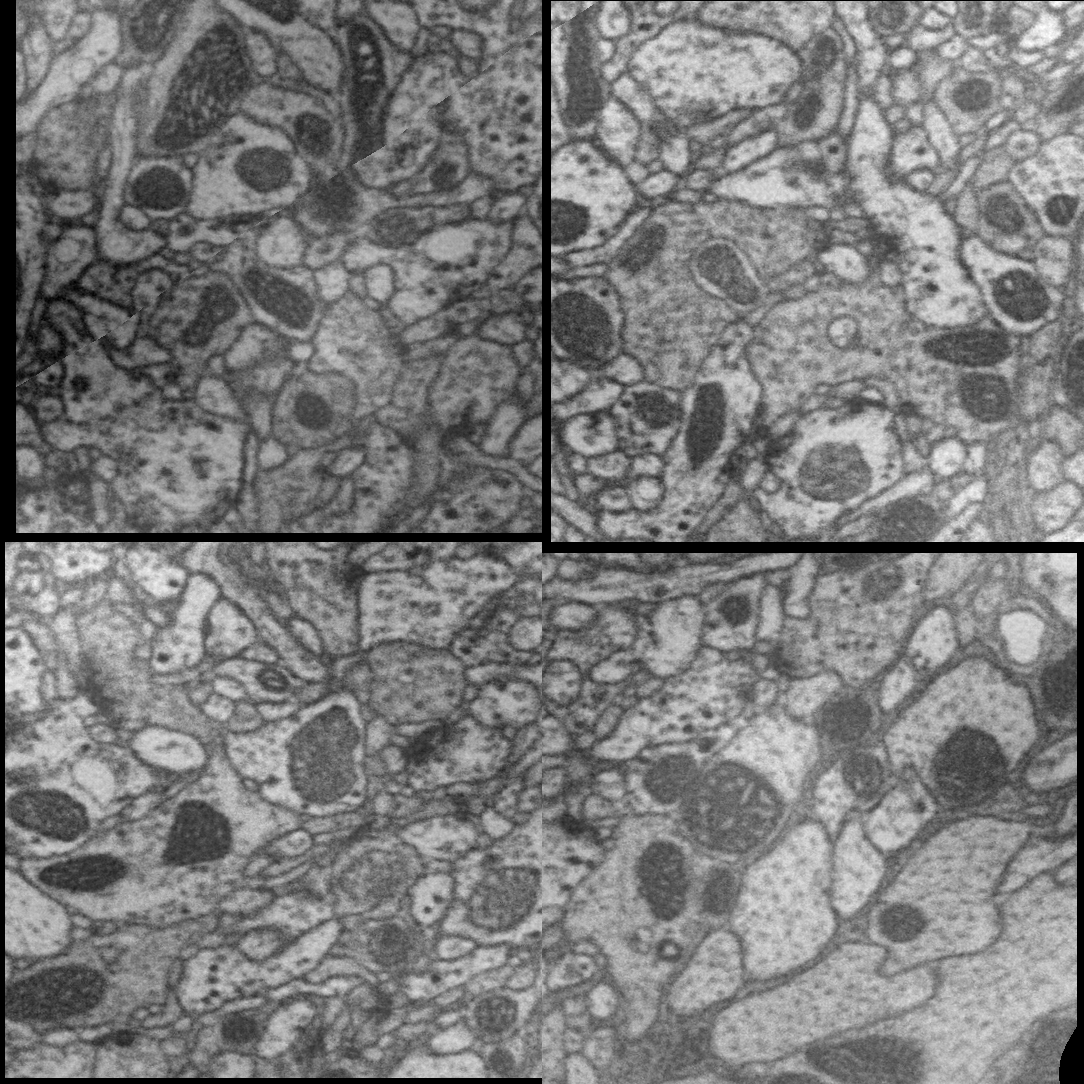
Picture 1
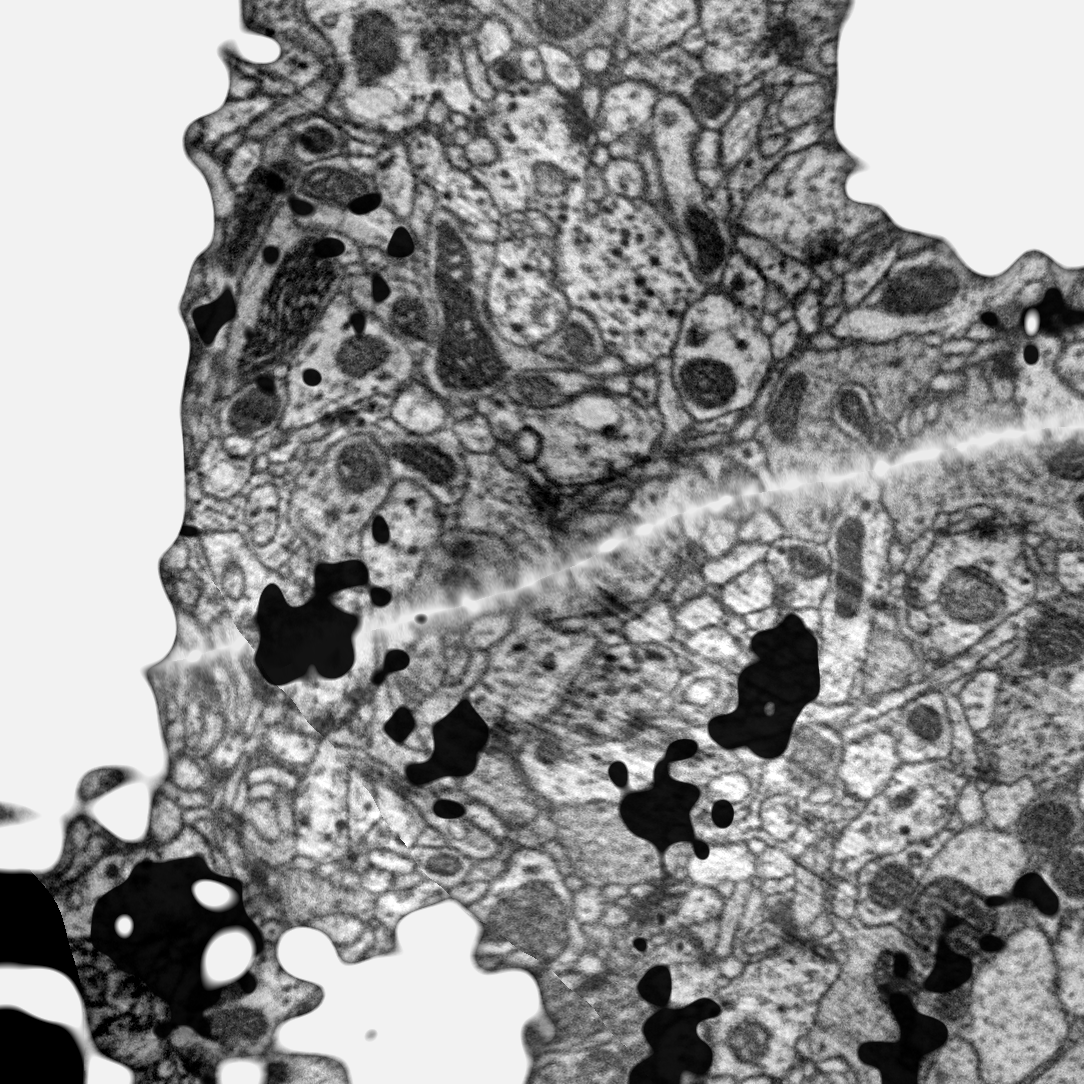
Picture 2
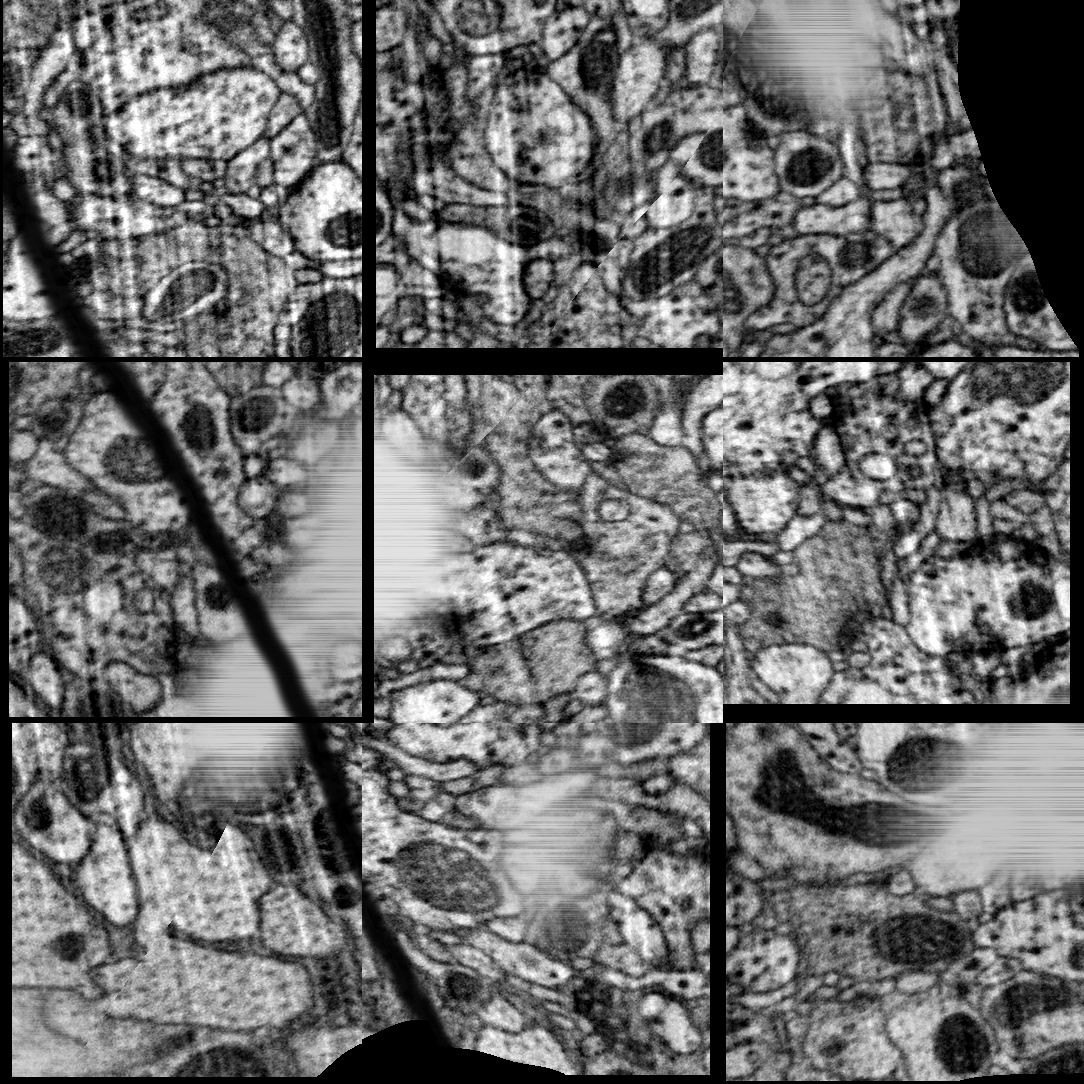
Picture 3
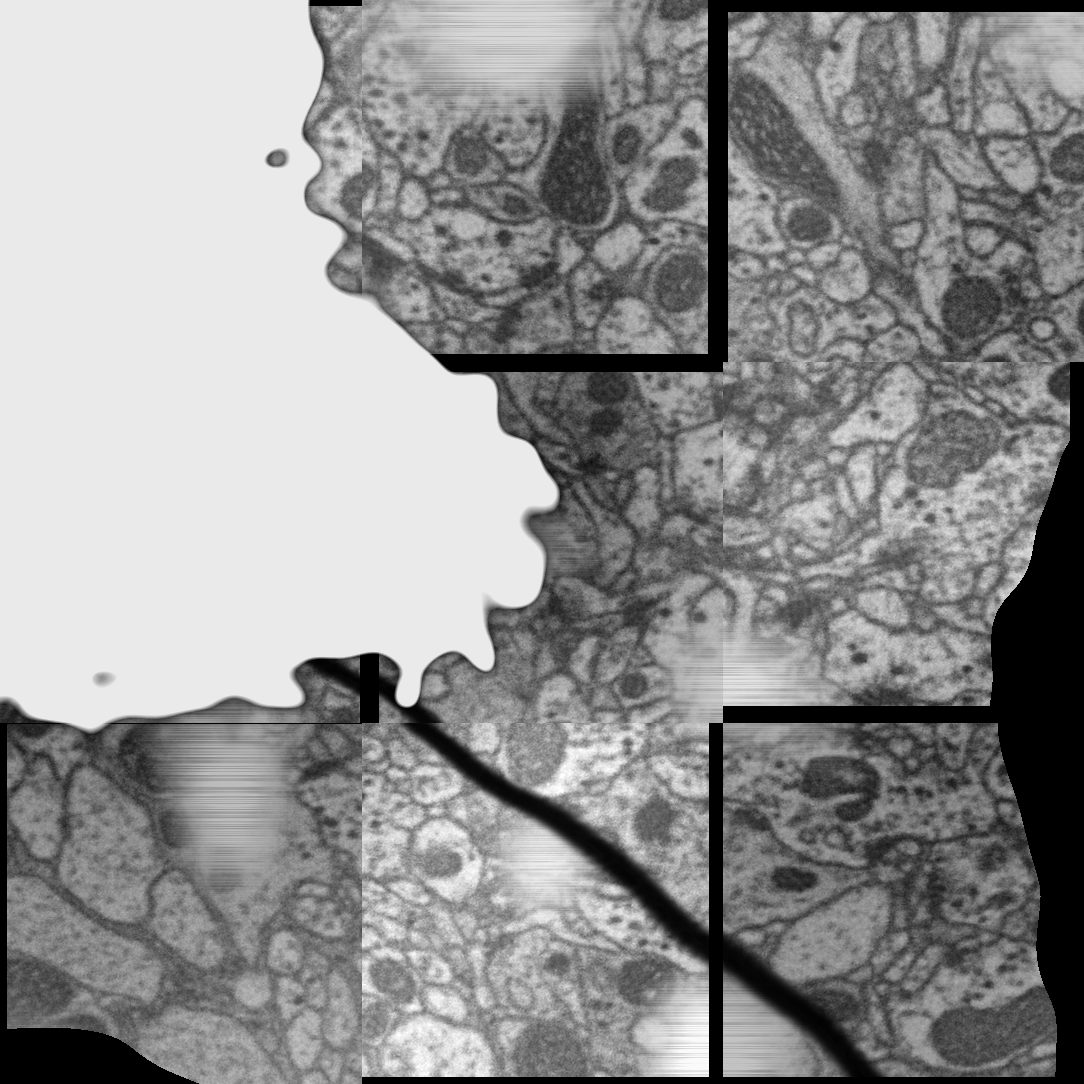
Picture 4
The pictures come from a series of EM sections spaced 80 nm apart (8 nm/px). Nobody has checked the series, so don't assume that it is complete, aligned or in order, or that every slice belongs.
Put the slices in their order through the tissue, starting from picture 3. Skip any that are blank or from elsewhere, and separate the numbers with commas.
3, 1, 2, 4

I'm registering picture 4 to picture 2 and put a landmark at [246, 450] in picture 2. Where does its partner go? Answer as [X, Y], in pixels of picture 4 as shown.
[816, 258]

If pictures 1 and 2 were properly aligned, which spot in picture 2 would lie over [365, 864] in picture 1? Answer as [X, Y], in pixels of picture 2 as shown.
[561, 997]

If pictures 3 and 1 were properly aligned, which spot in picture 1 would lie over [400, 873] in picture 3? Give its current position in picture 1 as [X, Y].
[539, 891]

